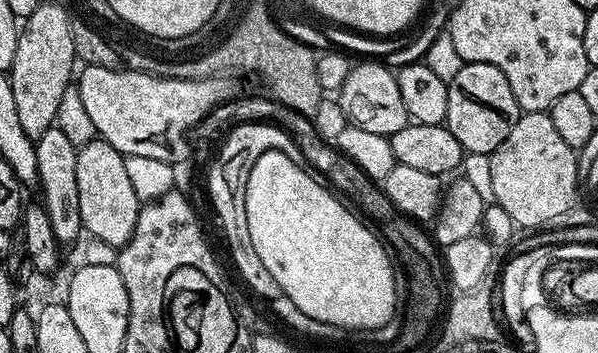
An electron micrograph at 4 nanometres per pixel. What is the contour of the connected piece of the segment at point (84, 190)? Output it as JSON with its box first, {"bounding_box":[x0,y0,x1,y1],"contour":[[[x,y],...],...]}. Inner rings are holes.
{"bounding_box":[75,137,143,249],"contour":[[[94,137],[78,150],[75,181],[79,184],[79,213],[81,225],[101,243],[120,249],[135,233],[137,218],[143,203],[138,199],[131,180],[127,177],[126,156],[121,155],[100,137]]]}

